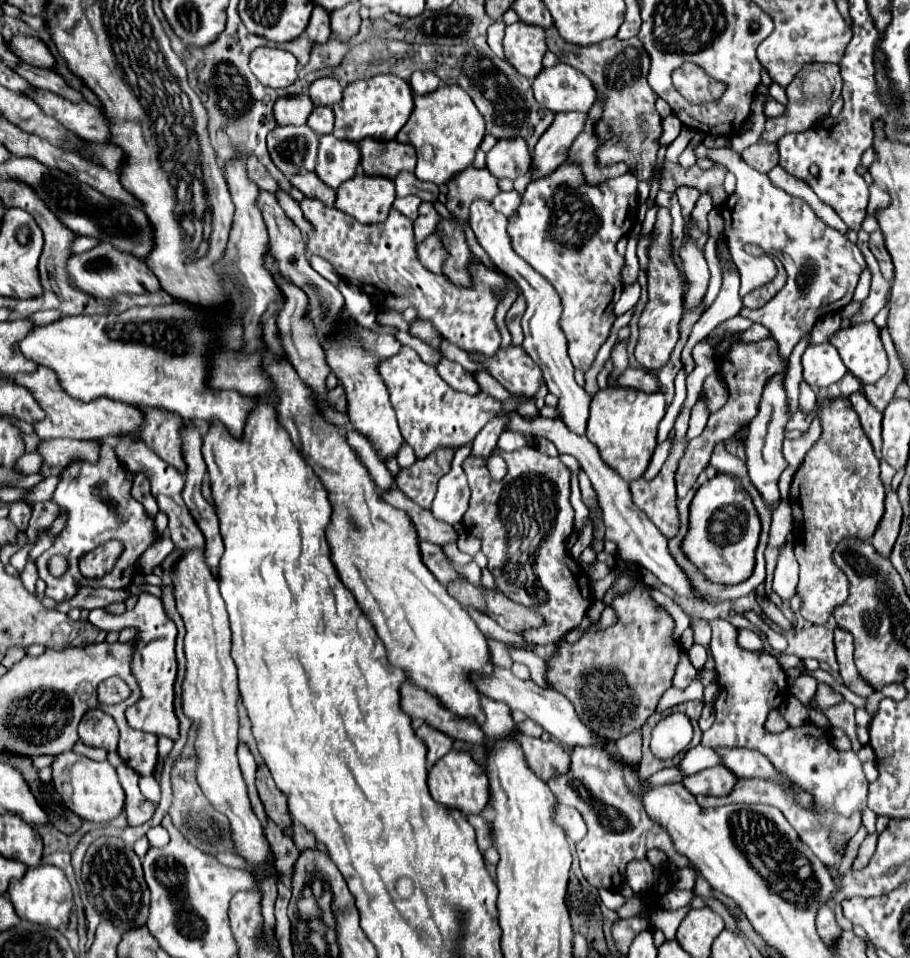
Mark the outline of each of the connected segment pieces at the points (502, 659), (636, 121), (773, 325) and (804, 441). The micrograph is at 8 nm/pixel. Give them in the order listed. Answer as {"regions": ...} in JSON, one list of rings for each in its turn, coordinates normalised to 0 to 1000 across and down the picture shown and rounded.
{"regions":[[[[536,667],[536,675],[538,675],[538,682],[541,682],[543,694],[547,694],[547,696],[563,696],[563,688],[560,688],[556,671],[545,669],[545,667]]],[[[609,28],[600,30],[600,37],[602,37],[600,41],[602,51],[613,57],[615,66],[629,68],[631,72],[640,74],[653,87],[653,93],[664,99],[662,122],[653,133],[653,139],[659,149],[655,156],[657,172],[666,174],[675,170],[688,170],[692,181],[701,189],[716,191],[721,183],[721,166],[725,156],[727,122],[719,112],[723,99],[714,93],[710,85],[714,59],[710,59],[705,45],[699,39],[695,39],[690,43],[668,41],[655,47],[637,49],[618,43],[618,39],[613,39],[613,32]]],[[[769,149],[765,153],[765,164],[771,162],[780,164],[782,168],[791,168],[809,185],[809,197],[798,208],[791,222],[798,231],[798,252],[802,256],[802,264],[811,262],[807,264],[807,275],[815,291],[813,310],[822,308],[833,300],[844,297],[853,289],[853,277],[846,268],[842,266],[829,268],[813,262],[813,258],[818,258],[820,254],[835,256],[842,264],[853,266],[857,275],[864,279],[866,293],[862,302],[851,312],[846,312],[837,323],[831,325],[815,323],[813,329],[822,331],[824,335],[842,339],[857,360],[857,371],[866,375],[873,360],[884,352],[884,348],[888,348],[895,341],[895,337],[905,327],[925,325],[936,314],[943,289],[952,279],[952,272],[945,260],[936,252],[932,252],[930,245],[910,237],[886,210],[870,206],[857,195],[848,193],[842,181],[835,181],[824,172],[820,172],[809,158],[778,156]]],[[[895,435],[890,448],[881,456],[877,456],[877,458],[862,458],[859,460],[859,467],[862,467],[859,475],[862,475],[862,479],[866,481],[866,485],[870,490],[877,490],[879,487],[884,475],[888,473],[890,465],[895,465],[895,458],[899,454],[901,454],[901,444],[899,444],[899,435]]]]}

